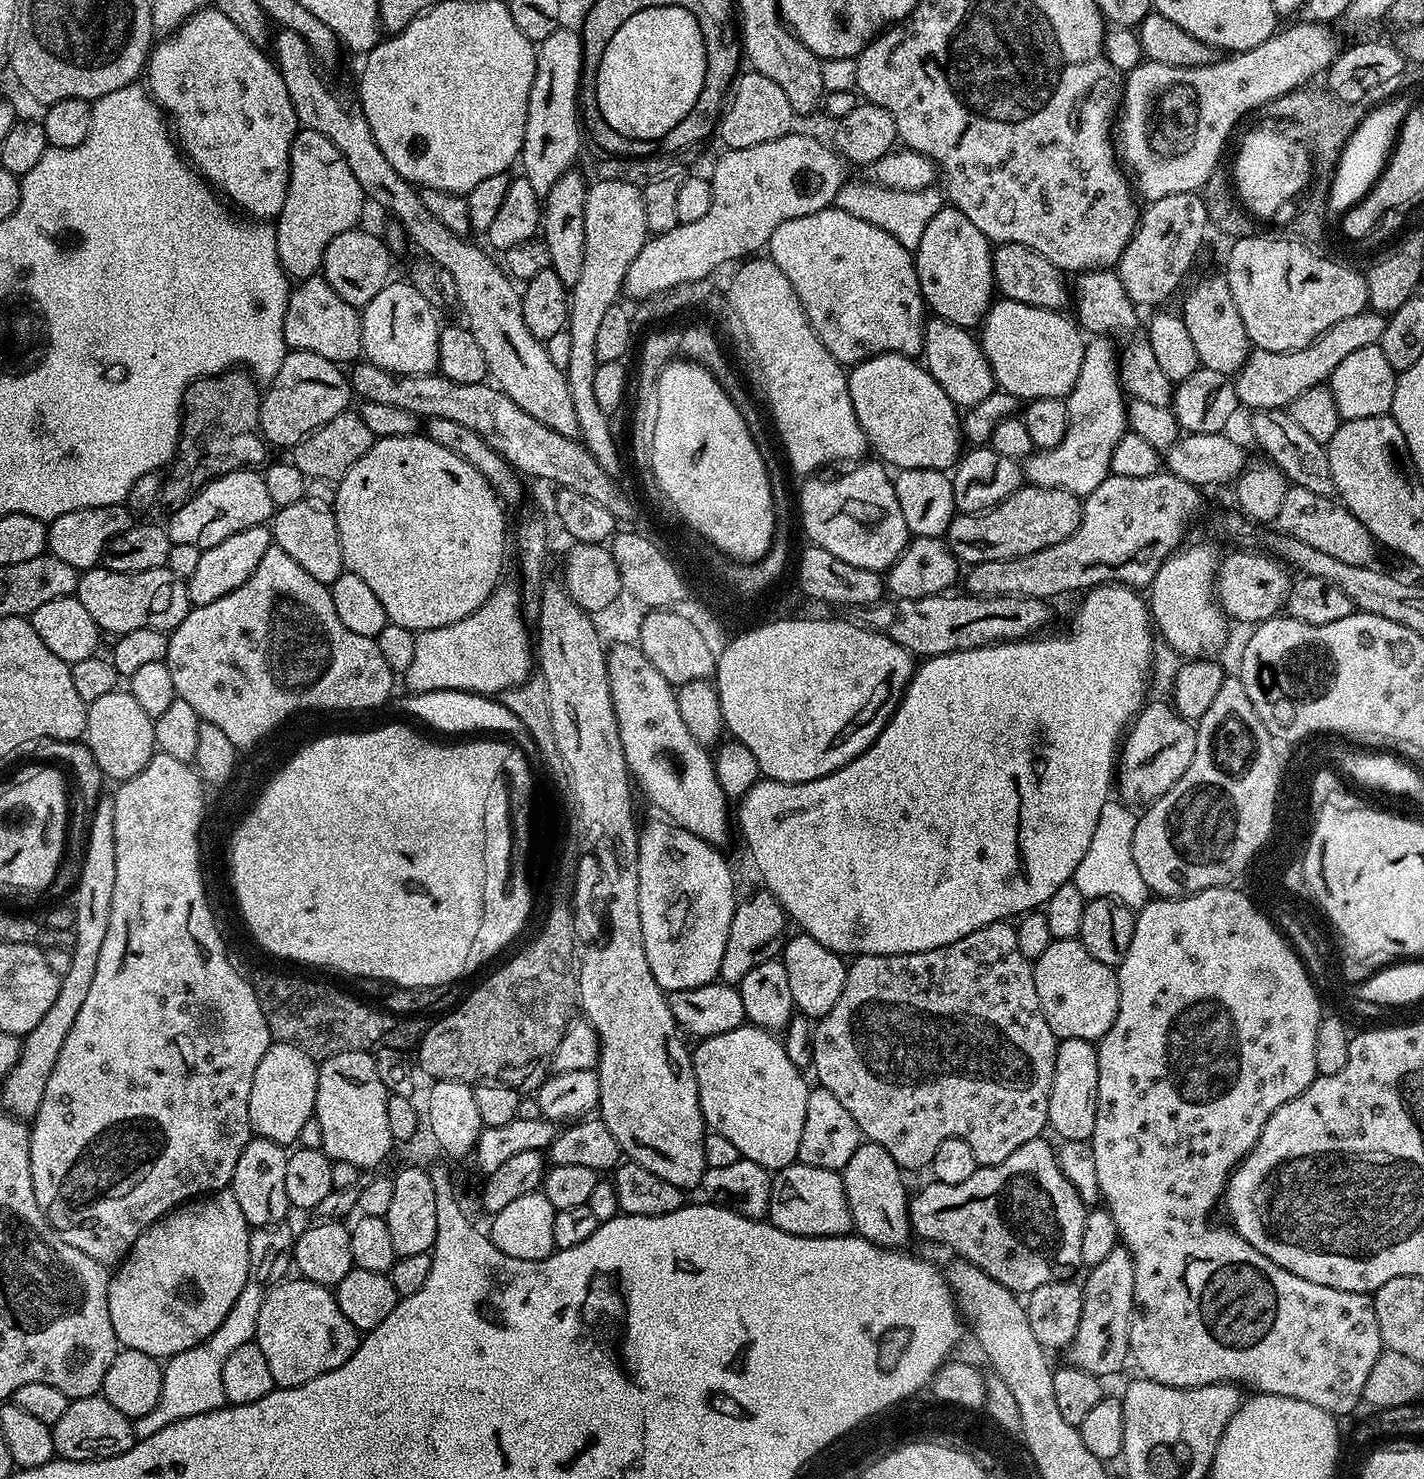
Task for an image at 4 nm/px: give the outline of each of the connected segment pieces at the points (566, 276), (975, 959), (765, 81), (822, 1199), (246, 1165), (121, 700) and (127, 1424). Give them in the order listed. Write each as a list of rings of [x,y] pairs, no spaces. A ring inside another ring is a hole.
[[[571,170],[558,178],[542,200],[542,239],[546,250],[550,250],[554,274],[569,290],[582,275],[582,258],[586,258],[586,194],[590,184],[576,172]]]
[[[1011,923],[991,924],[982,930],[974,930],[974,934],[966,934],[966,938],[958,938],[958,942],[950,942],[941,948],[910,954],[870,954],[857,956],[848,964],[846,982],[842,986],[842,994],[838,994],[838,1002],[834,1002],[834,1010],[830,1014],[819,1017],[816,1033],[812,1036],[812,1064],[816,1067],[819,1087],[830,1090],[846,1110],[858,1122],[861,1133],[871,1143],[881,1144],[896,1159],[901,1169],[920,1168],[931,1165],[934,1150],[938,1150],[938,1142],[946,1142],[946,1138],[962,1138],[970,1150],[974,1150],[977,1165],[997,1164],[1002,1158],[1010,1158],[1018,1146],[1037,1139],[1040,1131],[1048,1128],[1048,1107],[1050,1106],[1050,1090],[1056,1065],[1057,1036],[1052,1033],[1038,1002],[1038,990],[1034,986],[1032,973],[1033,961],[1018,950],[1016,929]]]
[[[744,70],[736,77],[724,99],[724,108],[720,112],[719,118],[718,137],[720,136],[721,142],[725,144],[723,147],[728,150],[758,146],[761,142],[774,142],[774,138],[788,135],[794,128],[792,120],[794,121],[794,113],[785,92],[777,84],[770,82],[770,78],[766,78],[766,74]]]
[[[799,1162],[781,1168],[772,1176],[772,1197],[767,1219],[778,1230],[786,1230],[795,1236],[846,1236],[853,1231],[852,1211],[846,1198],[844,1178],[840,1172],[822,1170],[818,1166],[806,1166]]]
[[[262,1136],[249,1140],[238,1154],[238,1166],[234,1166],[230,1190],[242,1206],[242,1214],[252,1226],[272,1226],[290,1212],[286,1198],[286,1162],[289,1153],[285,1145],[276,1144]]]
[[[126,690],[111,692],[88,705],[84,736],[94,754],[94,762],[98,762],[100,771],[109,781],[123,782],[134,778],[134,774],[140,774],[158,751],[153,717],[148,716]]]
[[[103,1395],[87,1396],[69,1403],[66,1414],[51,1425],[56,1456],[62,1460],[105,1460],[130,1450],[138,1437],[133,1421],[122,1410],[114,1410]]]

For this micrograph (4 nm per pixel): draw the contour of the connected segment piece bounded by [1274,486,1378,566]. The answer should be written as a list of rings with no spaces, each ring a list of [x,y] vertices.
[[[1289,487],[1286,499],[1282,502],[1282,510],[1278,510],[1275,527],[1285,536],[1298,538],[1298,542],[1306,542],[1306,546],[1314,546],[1330,558],[1338,558],[1341,562],[1350,562],[1350,566],[1366,564],[1366,558],[1377,555],[1377,545],[1366,526],[1340,502],[1327,496],[1319,496],[1311,490]]]

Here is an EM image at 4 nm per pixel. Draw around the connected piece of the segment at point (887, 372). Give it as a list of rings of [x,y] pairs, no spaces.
[[[887,352],[855,365],[847,377],[854,414],[871,451],[876,451],[885,465],[896,470],[925,468],[943,472],[960,460],[961,413],[957,404],[946,398],[946,390],[934,382],[923,363],[897,352]]]

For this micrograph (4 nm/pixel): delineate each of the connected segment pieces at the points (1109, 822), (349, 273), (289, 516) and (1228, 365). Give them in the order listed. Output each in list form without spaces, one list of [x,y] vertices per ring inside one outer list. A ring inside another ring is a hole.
[[[1110,798],[1102,806],[1098,826],[1094,826],[1094,838],[1090,838],[1090,846],[1086,849],[1082,862],[1078,862],[1078,870],[1074,877],[1078,890],[1082,890],[1082,894],[1088,900],[1117,900],[1119,904],[1125,904],[1133,910],[1139,910],[1148,903],[1150,893],[1146,882],[1142,882],[1142,874],[1138,874],[1132,849],[1137,819],[1137,813],[1119,799]]]
[[[357,226],[338,234],[330,246],[326,246],[326,254],[322,265],[322,275],[326,283],[336,291],[338,298],[342,298],[350,306],[363,310],[378,290],[382,290],[393,279],[393,253],[387,243],[379,235],[363,232],[363,227]]]
[[[307,499],[294,502],[294,506],[276,508],[270,521],[275,547],[281,548],[306,574],[318,578],[318,582],[331,586],[345,571],[342,546],[338,542],[338,526],[335,515],[324,508],[315,508]]]
[[[1220,275],[1198,281],[1184,296],[1182,317],[1197,350],[1199,367],[1235,377],[1242,370],[1254,345],[1246,334],[1246,326],[1242,326],[1242,314],[1238,314],[1238,306],[1234,306],[1227,279]]]

